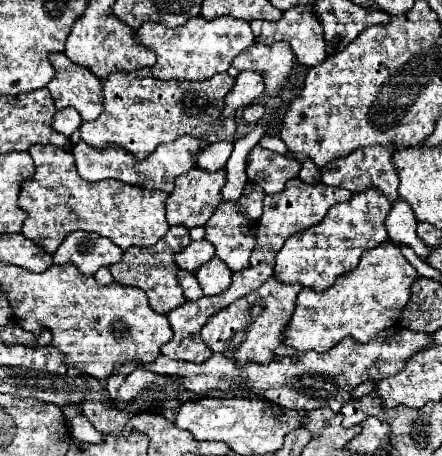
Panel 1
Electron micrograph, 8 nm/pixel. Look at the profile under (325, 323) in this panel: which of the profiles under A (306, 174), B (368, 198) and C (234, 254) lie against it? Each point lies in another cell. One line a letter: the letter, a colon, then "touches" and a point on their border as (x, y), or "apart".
A: apart
B: touches (346, 272)
C: apart

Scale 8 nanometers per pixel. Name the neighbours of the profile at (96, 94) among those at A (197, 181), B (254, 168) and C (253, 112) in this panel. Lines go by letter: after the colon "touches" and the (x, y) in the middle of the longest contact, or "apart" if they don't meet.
A: apart
B: apart
C: apart

